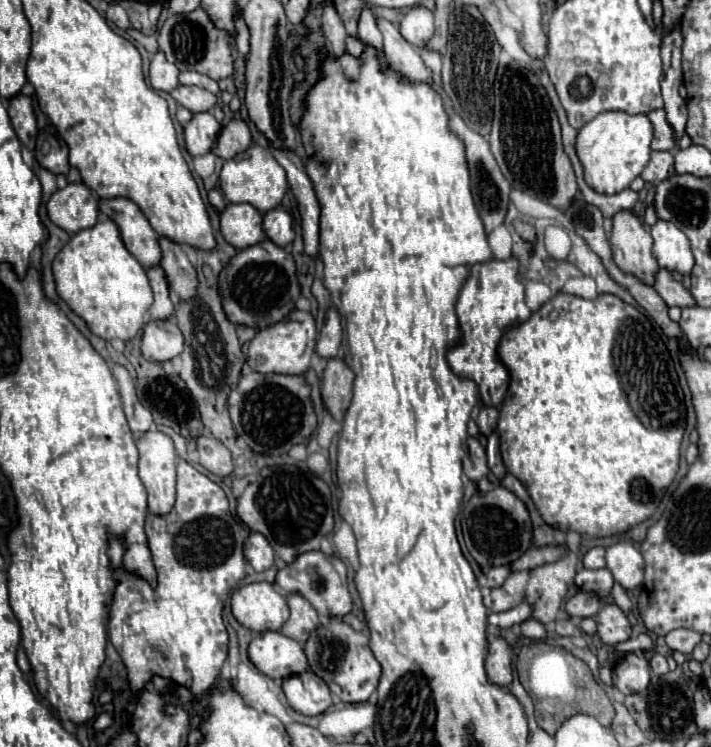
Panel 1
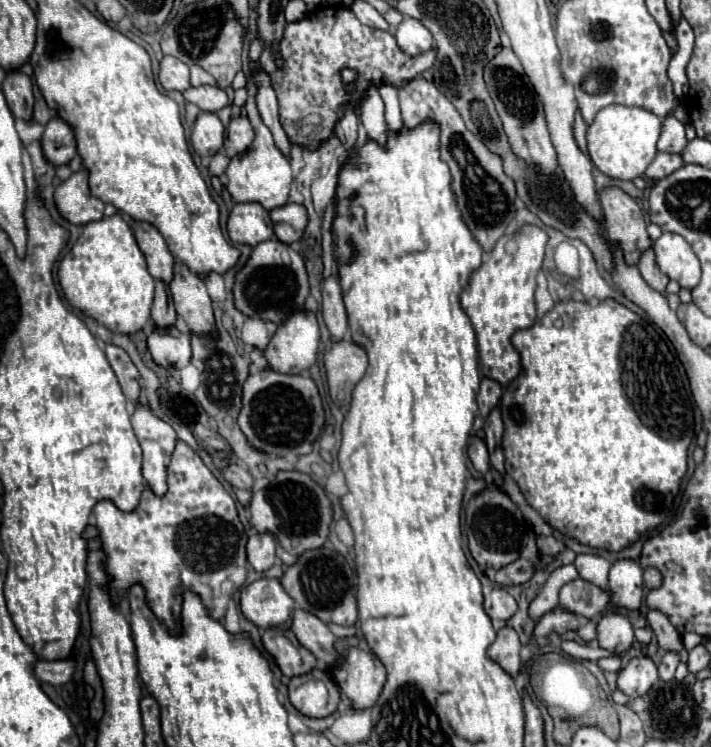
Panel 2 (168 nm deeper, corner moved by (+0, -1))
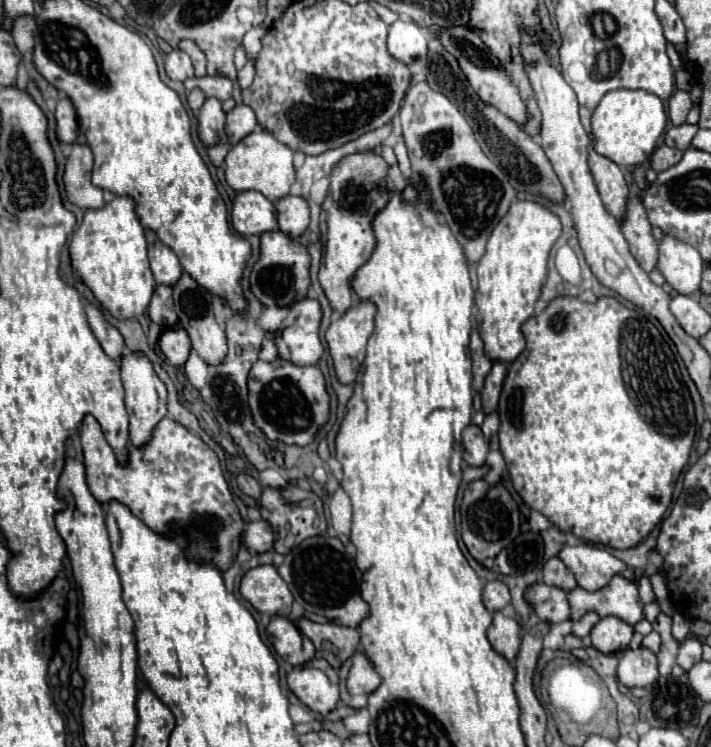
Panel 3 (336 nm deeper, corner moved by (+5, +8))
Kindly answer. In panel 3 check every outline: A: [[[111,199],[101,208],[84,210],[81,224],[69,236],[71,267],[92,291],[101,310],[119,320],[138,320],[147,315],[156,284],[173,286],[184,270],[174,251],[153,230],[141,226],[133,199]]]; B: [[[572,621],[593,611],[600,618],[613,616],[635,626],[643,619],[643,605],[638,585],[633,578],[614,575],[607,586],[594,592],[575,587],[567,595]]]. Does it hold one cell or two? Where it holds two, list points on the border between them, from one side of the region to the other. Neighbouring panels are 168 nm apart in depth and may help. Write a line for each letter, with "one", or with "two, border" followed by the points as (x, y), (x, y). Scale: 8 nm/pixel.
A: two, border (144, 228), (147, 260), (156, 283)
B: one

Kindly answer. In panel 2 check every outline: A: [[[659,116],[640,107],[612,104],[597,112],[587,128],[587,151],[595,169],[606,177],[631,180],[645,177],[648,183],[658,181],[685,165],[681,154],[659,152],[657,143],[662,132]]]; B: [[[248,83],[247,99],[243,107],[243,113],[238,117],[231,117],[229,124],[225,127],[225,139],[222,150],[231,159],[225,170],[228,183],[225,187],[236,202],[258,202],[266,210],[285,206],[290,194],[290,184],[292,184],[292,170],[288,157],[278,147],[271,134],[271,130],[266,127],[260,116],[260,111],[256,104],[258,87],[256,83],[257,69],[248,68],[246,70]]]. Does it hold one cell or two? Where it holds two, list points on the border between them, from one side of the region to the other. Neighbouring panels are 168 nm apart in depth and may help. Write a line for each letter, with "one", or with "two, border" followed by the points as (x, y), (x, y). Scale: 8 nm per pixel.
A: two, border (658, 150), (653, 160), (645, 169), (645, 176)
B: two, border (243, 112), (251, 124), (254, 137), (244, 151), (236, 154), (231, 159)

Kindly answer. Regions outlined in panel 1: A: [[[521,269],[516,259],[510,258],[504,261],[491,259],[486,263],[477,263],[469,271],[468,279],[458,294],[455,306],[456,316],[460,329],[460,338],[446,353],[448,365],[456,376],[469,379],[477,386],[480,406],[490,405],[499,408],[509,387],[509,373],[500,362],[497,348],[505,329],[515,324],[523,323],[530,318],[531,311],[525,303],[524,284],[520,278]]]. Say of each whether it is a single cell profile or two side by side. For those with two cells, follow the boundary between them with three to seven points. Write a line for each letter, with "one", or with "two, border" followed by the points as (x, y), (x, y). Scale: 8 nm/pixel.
A: one

